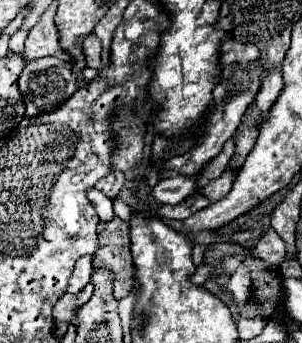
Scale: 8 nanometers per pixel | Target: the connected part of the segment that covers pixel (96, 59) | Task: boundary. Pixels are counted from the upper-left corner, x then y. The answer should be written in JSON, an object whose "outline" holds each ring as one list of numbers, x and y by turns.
{"outline":[[93,33,89,37,85,37,83,53,87,59,87,67,93,67,93,69,101,67,101,41,97,37,93,37]]}

